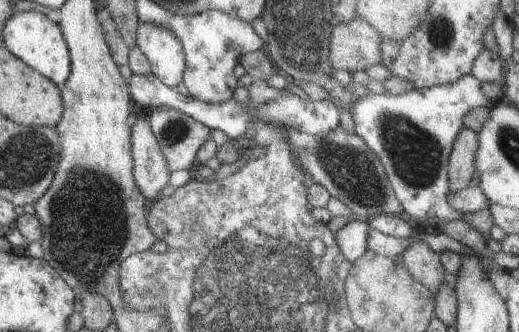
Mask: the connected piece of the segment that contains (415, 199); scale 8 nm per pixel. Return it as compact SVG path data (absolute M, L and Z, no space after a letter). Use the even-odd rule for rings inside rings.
M469 73L448 84L400 94L367 91L350 107L347 119L354 123L354 132L379 158L395 197L414 224L434 219L448 222L463 215L446 202L448 157L457 133L464 126L463 115L481 106L493 106L493 100L483 95L479 82Z

